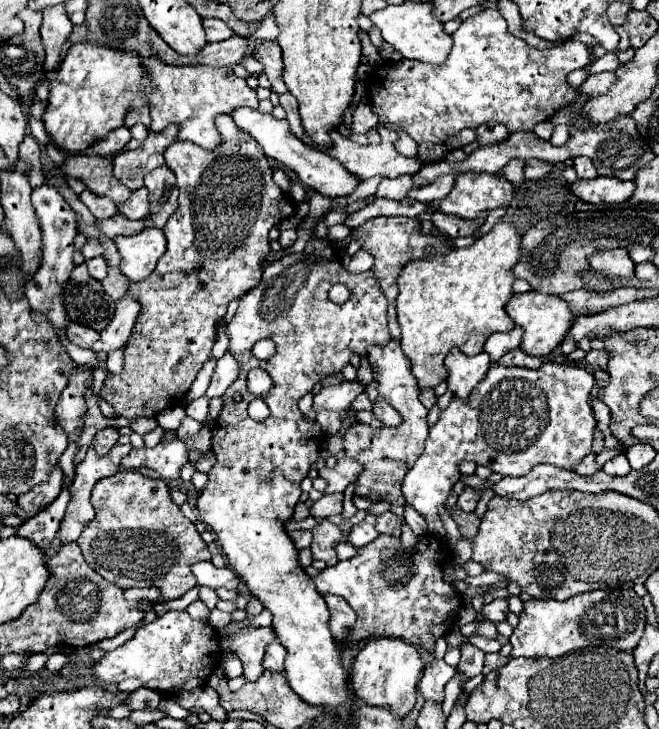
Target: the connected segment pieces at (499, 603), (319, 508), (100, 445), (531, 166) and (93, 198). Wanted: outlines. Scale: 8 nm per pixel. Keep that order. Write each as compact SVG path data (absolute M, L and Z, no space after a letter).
M494 599L492 603L484 605L482 609L482 617L484 619L490 619L494 623L498 621L506 621L506 615L508 615L508 599Z
M324 493L314 505L312 505L312 517L316 519L326 519L330 515L338 515L342 513L342 501L344 501L344 493Z
M106 427L106 429L102 429L102 431L96 433L92 445L94 445L96 453L98 453L100 457L104 457L104 455L108 455L110 447L114 447L116 441L118 441L118 429L114 429L114 427Z
M530 159L530 161L526 163L524 177L526 177L526 179L542 179L542 177L546 177L550 171L552 171L552 163L538 161L538 159Z
M84 189L80 193L80 201L92 211L94 217L112 217L116 213L116 207L112 203L112 199L106 199L106 197L100 197L96 193L92 193L90 189Z

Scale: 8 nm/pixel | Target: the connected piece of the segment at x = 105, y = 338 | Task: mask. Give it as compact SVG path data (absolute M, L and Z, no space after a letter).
M124 295L116 303L116 313L114 313L112 323L100 331L100 339L92 345L92 351L110 353L114 349L124 347L130 333L132 333L132 327L134 327L138 313L140 313L140 301L132 295Z

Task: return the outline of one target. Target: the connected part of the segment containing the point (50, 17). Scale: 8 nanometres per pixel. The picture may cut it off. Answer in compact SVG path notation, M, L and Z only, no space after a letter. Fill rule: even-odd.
M64 5L48 7L42 11L44 23L42 23L42 43L46 49L46 61L44 71L54 71L60 65L60 51L66 39L72 33L72 23L64 15Z

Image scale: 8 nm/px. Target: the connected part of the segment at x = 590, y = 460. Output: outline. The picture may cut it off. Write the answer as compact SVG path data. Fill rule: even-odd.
M590 453L590 455L586 455L578 465L576 465L576 473L578 475L592 475L592 473L596 473L598 471L598 465L596 465L596 461L594 461L594 453Z

